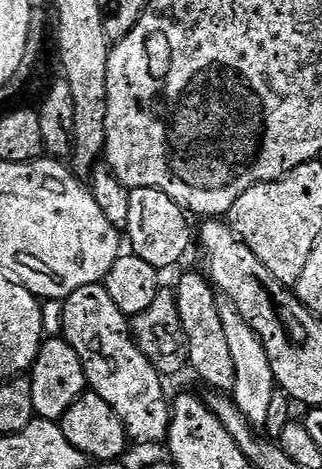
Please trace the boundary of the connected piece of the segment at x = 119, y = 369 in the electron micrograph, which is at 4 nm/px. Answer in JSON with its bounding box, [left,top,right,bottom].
[61,284,168,445]

